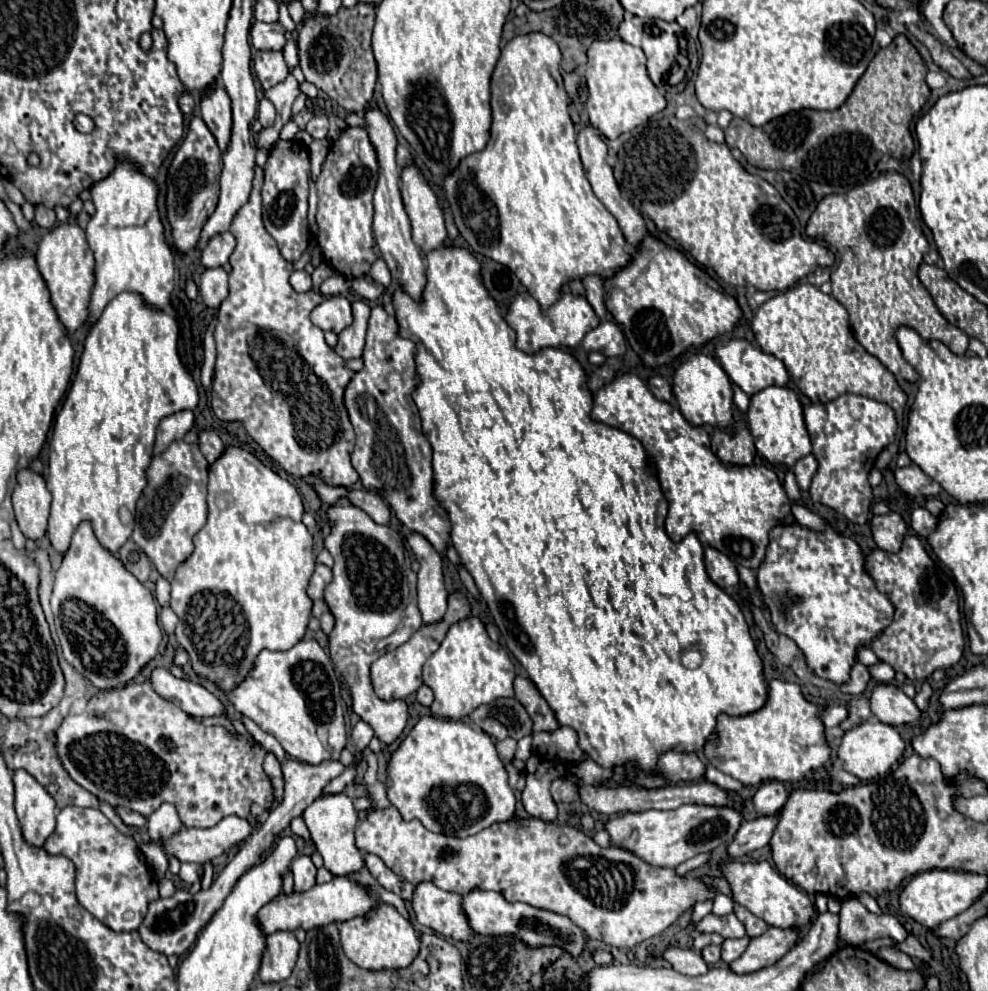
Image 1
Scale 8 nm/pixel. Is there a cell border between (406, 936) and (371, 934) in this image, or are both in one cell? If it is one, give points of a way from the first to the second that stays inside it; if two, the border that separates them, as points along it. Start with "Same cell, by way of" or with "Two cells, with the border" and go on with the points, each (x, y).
Same cell, by way of (389, 941)

